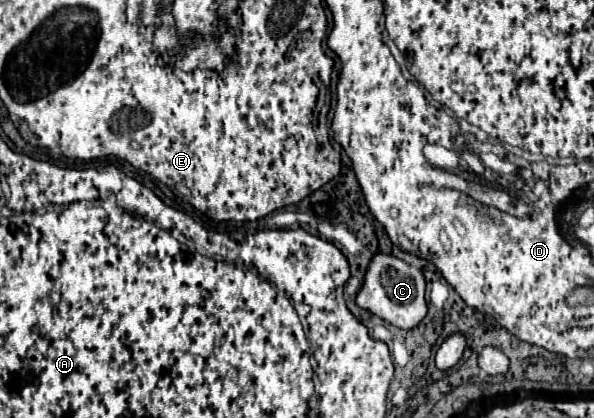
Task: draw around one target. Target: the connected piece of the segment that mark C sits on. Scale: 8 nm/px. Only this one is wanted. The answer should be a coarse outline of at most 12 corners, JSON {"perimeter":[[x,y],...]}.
{"perimeter":[[371,257],[355,303],[399,329],[427,315],[421,269]]}

